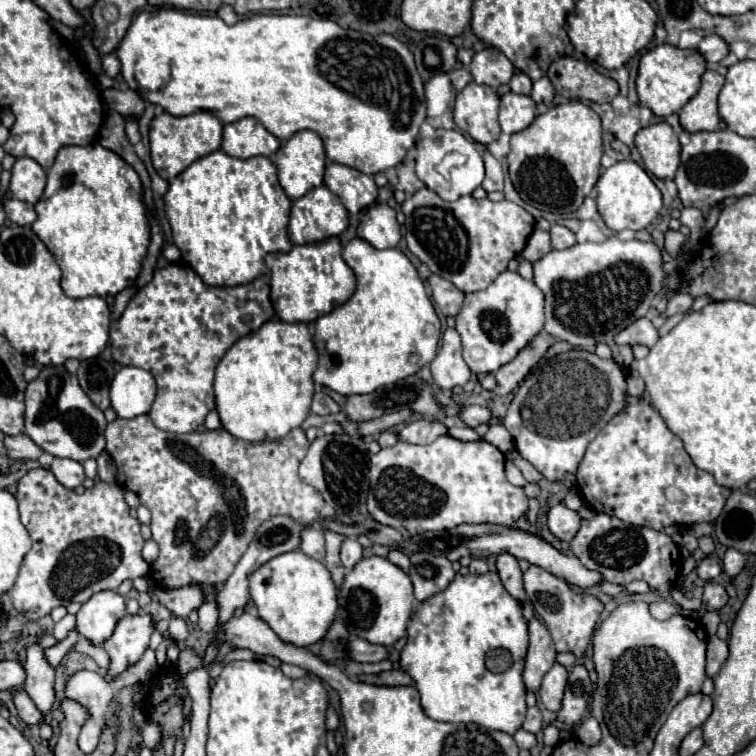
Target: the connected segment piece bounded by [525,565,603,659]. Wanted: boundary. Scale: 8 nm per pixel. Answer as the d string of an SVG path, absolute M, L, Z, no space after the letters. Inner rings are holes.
M531 565L525 571L525 591L527 591L527 597L531 599L537 615L545 621L545 625L553 637L557 653L571 653L571 655L575 655L575 659L585 657L585 649L591 643L591 635L593 635L599 615L603 611L603 603L589 593L573 591L567 581L563 581L535 565Z

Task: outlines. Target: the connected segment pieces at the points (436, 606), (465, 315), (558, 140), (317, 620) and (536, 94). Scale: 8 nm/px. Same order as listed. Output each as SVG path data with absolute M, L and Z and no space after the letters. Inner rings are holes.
M497 573L485 575L457 575L453 583L417 605L407 629L407 645L401 651L401 669L415 679L415 687L421 695L421 705L429 717L443 723L477 723L485 729L503 731L513 735L521 729L525 719L525 683L523 665L527 655L527 619L521 613L521 605L513 599ZM503 647L513 655L513 665L505 673L491 673L485 667L485 653Z
M503 271L485 291L467 293L459 311L457 331L463 343L463 359L473 373L495 373L501 365L513 361L517 353L543 331L545 295L533 281L525 281L519 273ZM497 313L503 327L497 327Z
M581 101L555 105L547 113L537 115L527 129L511 135L509 147L507 161L513 187L525 203L541 211L575 213L601 175L601 119Z
M301 551L273 557L249 577L249 595L259 617L275 631L283 643L309 647L321 641L337 613L337 589L323 563L309 559Z
M541 77L539 81L533 83L533 93L531 93L535 103L545 103L547 107L553 105L553 97L555 97L555 89L551 85L551 81L547 77Z

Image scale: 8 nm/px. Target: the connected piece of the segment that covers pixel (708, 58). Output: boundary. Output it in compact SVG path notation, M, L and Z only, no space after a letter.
M707 35L697 45L697 51L703 55L705 63L719 63L721 59L727 57L729 47L727 47L727 43L719 35Z

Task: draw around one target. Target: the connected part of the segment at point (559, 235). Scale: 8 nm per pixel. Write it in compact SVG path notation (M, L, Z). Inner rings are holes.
M551 225L549 235L551 235L551 247L553 249L567 249L567 247L577 243L575 235L567 227L563 227L563 225Z

